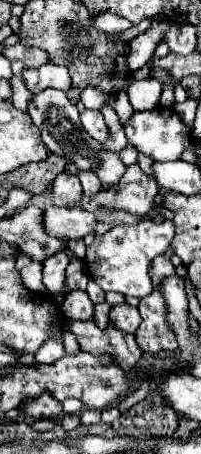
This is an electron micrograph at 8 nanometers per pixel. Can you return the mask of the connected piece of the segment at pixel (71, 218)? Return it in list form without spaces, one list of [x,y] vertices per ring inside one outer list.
[[[49,206],[43,210],[43,226],[45,232],[53,234],[55,238],[65,240],[79,240],[85,234],[95,230],[95,216],[81,210],[81,208],[57,208]]]

